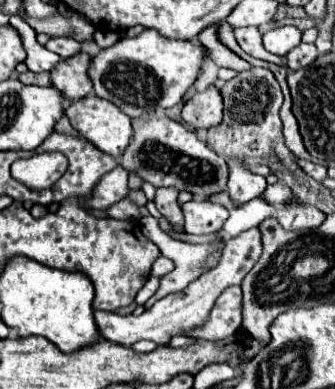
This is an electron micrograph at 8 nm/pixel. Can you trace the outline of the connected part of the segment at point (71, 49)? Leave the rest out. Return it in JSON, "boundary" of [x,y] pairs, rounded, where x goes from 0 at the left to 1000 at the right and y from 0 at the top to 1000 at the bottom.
{"boundary":[[[152,98],[140,108],[140,129],[176,139],[182,149],[212,149],[212,144],[242,134],[242,113],[218,108],[212,98]]]}

